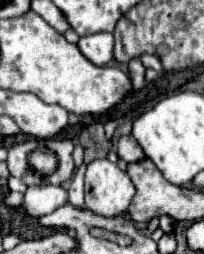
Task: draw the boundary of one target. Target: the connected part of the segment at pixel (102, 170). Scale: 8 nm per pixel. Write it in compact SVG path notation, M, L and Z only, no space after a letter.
M97 158L85 172L85 208L113 218L125 214L133 198L133 182L109 158Z

